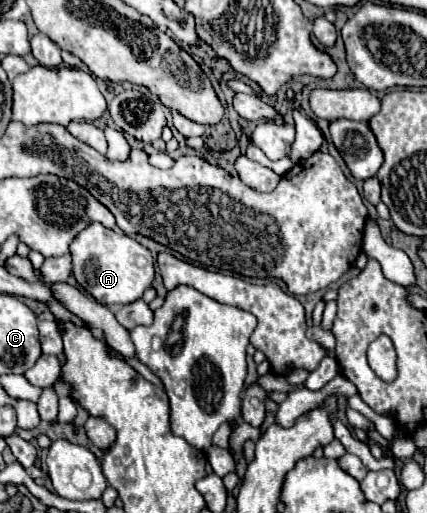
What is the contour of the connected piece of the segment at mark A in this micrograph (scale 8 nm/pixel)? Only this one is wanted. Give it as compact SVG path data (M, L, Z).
M91 222L85 230L81 230L71 242L73 256L73 274L77 282L101 304L129 304L141 298L141 294L151 286L155 270L151 252L133 240L127 234L117 234L101 226L99 222Z

